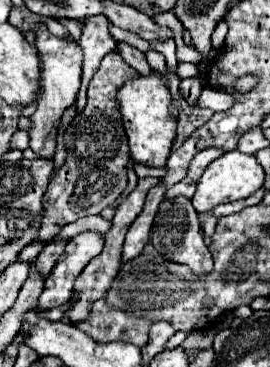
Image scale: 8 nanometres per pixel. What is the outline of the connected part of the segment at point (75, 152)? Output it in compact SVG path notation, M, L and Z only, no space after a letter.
M109 52L101 60L87 90L87 106L77 112L77 116L71 120L63 134L67 158L63 166L55 172L55 178L49 182L49 188L45 192L43 230L39 230L39 238L35 240L49 242L65 224L91 214L99 214L105 206L111 206L127 188L127 164L131 156L115 96L123 82L137 76L139 72L131 68L119 56L119 52Z

